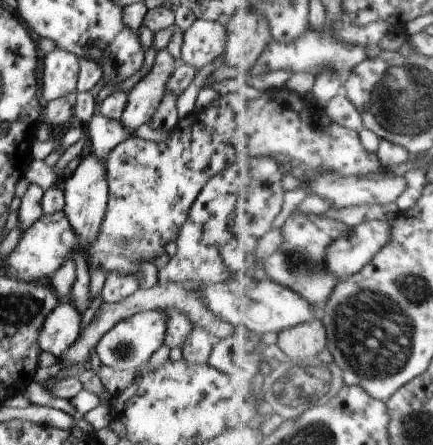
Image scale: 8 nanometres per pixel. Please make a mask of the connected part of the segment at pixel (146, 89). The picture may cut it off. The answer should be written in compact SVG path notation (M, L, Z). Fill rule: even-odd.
M167 49L157 52L156 61L154 62L152 70L128 92L127 106L122 117L119 119L119 122L123 124L125 130L136 131L143 124L150 124L154 112L161 104L162 96L165 95L165 85L172 77L178 64L179 63L174 61L174 58L168 53Z

